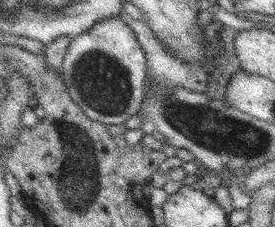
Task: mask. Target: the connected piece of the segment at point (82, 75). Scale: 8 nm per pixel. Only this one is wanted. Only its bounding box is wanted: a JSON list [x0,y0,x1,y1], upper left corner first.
[59,18,147,126]

